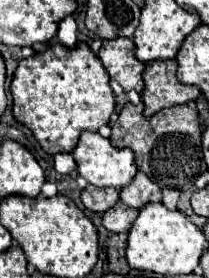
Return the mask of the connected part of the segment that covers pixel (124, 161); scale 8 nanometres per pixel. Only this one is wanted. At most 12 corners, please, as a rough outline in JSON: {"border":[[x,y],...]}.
{"border":[[84,131],[72,151],[78,173],[96,187],[124,189],[138,167]]}

